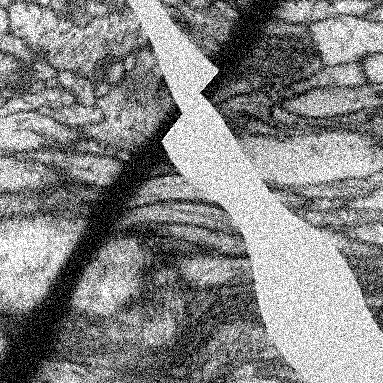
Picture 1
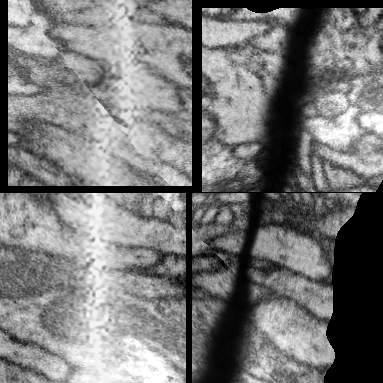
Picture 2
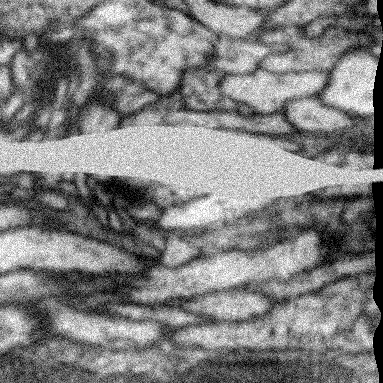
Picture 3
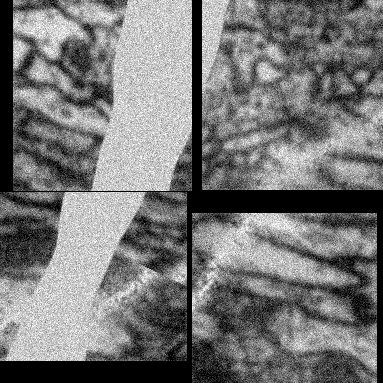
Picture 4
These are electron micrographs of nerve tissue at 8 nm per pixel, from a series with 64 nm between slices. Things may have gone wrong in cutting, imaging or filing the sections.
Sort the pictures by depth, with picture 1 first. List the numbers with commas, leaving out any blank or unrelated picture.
1, 4, 3, 2

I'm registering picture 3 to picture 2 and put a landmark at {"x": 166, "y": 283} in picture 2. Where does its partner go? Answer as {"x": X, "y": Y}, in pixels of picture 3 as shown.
{"x": 163, "y": 332}

